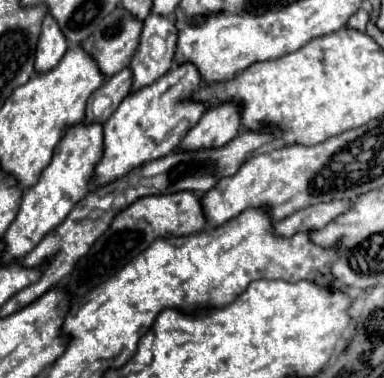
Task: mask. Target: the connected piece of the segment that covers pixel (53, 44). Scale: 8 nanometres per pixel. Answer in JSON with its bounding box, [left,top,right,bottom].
[35,16,69,74]

